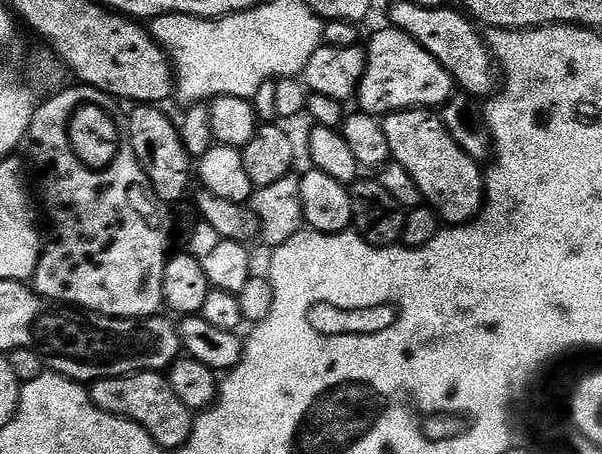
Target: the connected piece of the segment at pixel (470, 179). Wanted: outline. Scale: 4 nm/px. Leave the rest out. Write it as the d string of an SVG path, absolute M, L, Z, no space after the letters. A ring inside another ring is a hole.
M432 109L400 110L384 115L383 132L391 144L392 161L403 164L419 184L422 199L449 226L463 226L481 213L485 201L485 180L482 167L447 132L440 117Z

